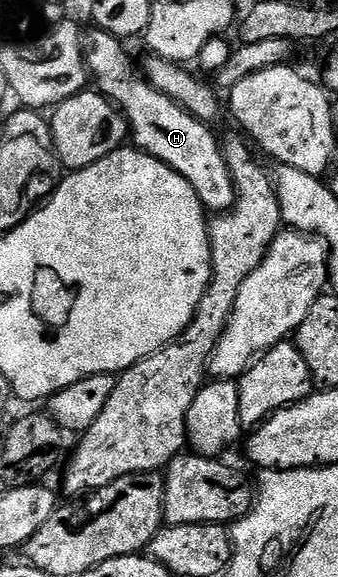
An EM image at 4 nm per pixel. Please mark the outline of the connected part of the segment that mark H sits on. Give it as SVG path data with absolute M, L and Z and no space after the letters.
M92 28L90 32L81 41L83 56L87 58L87 72L94 84L95 81L99 84L96 85L98 92L119 106L126 117L134 148L161 159L161 163L180 173L191 184L193 191L197 191L208 214L226 213L235 204L235 184L220 138L215 138L211 130L214 128L144 80L120 38L109 35L104 29Z

